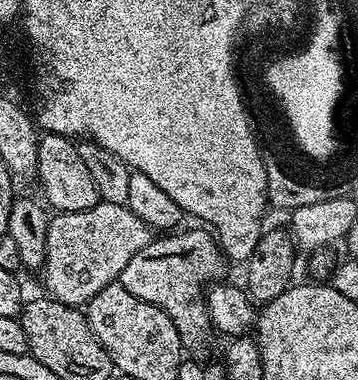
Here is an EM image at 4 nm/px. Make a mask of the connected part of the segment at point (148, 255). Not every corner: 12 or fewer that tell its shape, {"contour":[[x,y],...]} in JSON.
{"contour":[[203,230],[167,232],[118,285],[173,320],[184,347],[212,333],[205,287],[225,257]]}

